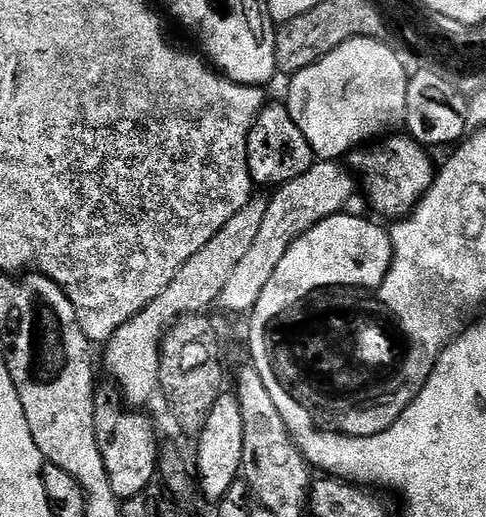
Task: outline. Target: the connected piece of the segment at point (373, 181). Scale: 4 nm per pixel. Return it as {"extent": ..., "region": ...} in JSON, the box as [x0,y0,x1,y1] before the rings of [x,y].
{"extent":[346,135,438,219],"region":[[[388,135],[367,147],[353,149],[346,161],[351,172],[358,178],[362,193],[364,189],[368,196],[369,203],[384,217],[403,219],[415,210],[416,204],[426,195],[436,180],[438,169],[435,164],[432,166],[432,161],[428,158],[429,150],[411,135],[392,136],[396,135]]]}

